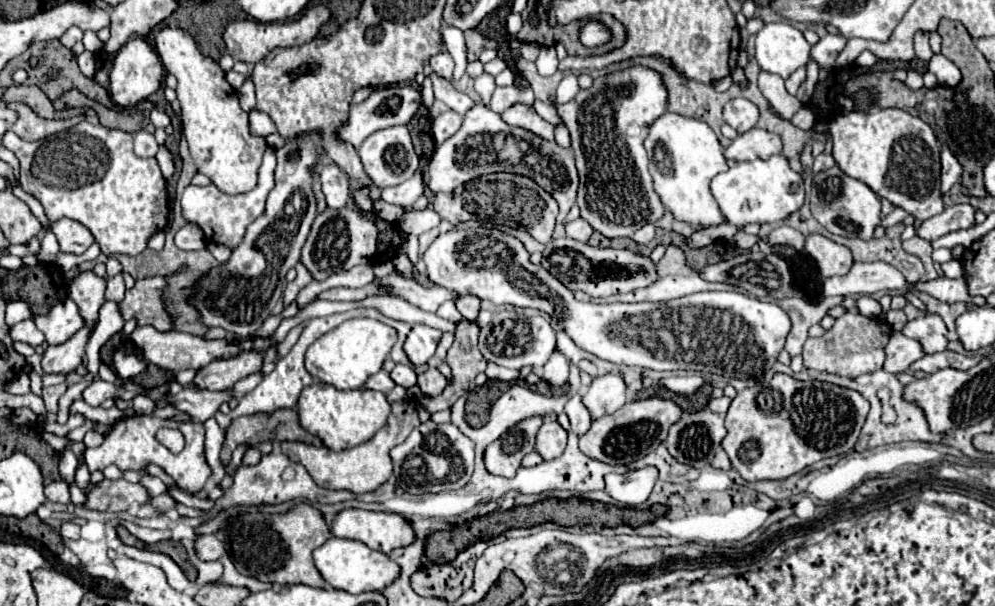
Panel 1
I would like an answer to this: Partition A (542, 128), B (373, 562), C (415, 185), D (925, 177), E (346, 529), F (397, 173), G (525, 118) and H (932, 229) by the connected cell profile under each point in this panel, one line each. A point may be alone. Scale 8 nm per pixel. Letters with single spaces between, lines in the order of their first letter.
A G
B
C
D
E
F
H

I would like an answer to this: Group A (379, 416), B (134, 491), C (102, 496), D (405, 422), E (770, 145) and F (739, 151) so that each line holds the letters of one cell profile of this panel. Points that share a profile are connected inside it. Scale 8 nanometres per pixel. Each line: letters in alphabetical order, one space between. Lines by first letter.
A
B C
D
E F

